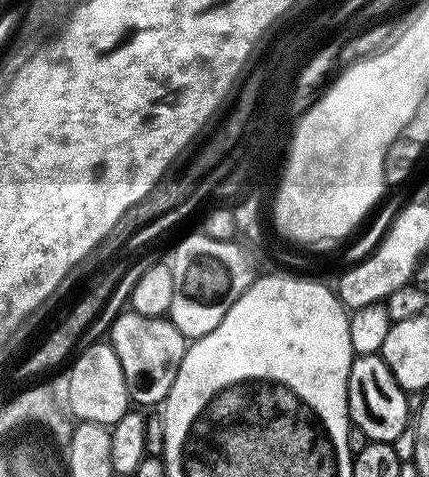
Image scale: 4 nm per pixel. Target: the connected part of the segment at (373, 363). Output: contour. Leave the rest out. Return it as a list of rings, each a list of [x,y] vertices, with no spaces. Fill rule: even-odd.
[[[356,355],[348,374],[348,418],[351,426],[362,429],[366,437],[374,443],[395,444],[396,439],[409,430],[408,399],[404,388],[398,385],[394,373],[386,365],[383,357],[375,355]]]

